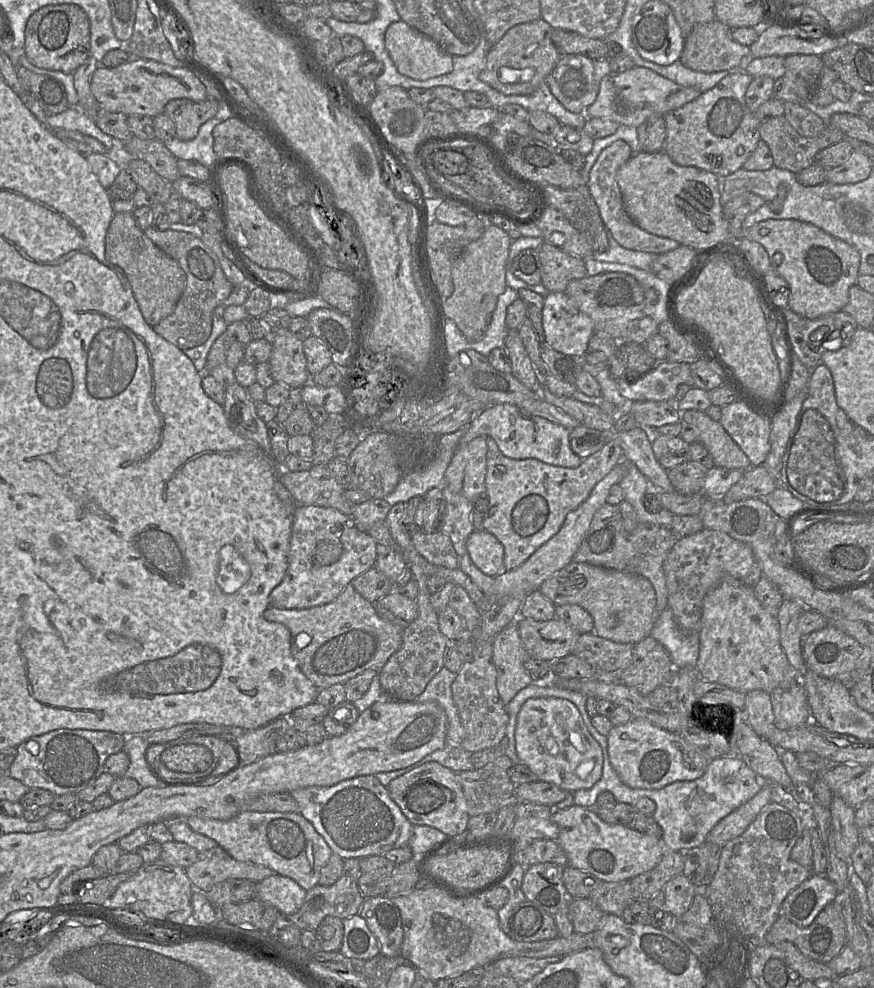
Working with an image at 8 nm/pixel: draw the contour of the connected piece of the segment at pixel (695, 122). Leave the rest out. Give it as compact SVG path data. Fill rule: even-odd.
M732 73L693 101L665 115L663 151L680 166L692 166L718 177L742 168L760 140L761 122L747 107L745 93L751 83L748 73Z

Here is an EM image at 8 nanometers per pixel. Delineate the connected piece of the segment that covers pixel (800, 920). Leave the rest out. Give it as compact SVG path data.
M825 875L811 876L791 891L782 902L779 915L799 927L809 926L817 915L837 898L837 890Z

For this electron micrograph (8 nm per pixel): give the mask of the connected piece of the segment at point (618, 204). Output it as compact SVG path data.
M624 140L613 142L600 153L589 172L586 185L597 204L606 229L611 233L616 242L629 250L660 255L678 248L680 244L673 239L659 237L641 229L628 216L623 206L621 191L616 181L616 174L620 167L623 166L632 155L630 146Z

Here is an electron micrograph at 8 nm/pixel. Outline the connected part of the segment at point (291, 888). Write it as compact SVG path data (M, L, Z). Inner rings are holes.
M275 874L256 883L256 898L275 907L280 913L296 913L304 903L306 890L293 879Z

